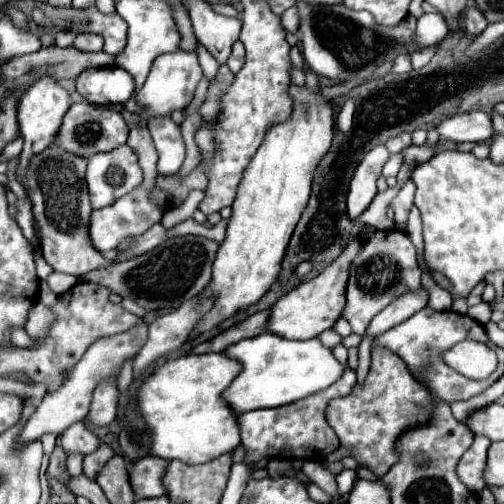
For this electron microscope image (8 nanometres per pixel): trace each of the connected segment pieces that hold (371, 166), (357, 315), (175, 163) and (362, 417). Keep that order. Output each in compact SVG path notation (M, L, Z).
M377 146L369 150L363 162L357 166L351 186L349 186L349 194L347 194L349 218L357 218L375 198L377 194L375 182L381 176L381 168L387 162L387 158L389 158L389 150L385 146Z
M397 228L379 230L373 238L365 240L349 266L349 280L345 290L345 308L341 316L351 324L355 334L363 334L367 328L367 316L381 312L393 298L407 294L409 290L421 290L421 270L415 260L415 246L409 236Z
M149 116L147 120L149 120L149 130L159 154L158 174L178 173L186 157L186 147L180 127L167 116Z
M371 346L371 370L367 378L363 380L363 384L355 384L355 388L345 398L335 398L333 402L329 402L325 418L339 436L341 446L349 448L351 456L361 466L365 464L367 470L381 478L397 462L397 436L409 426L425 422L429 410L429 394L413 380L405 362L385 348Z

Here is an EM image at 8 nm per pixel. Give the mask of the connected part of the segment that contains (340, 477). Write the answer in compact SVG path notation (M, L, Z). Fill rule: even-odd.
M343 470L341 474L337 474L337 486L339 486L339 492L341 492L341 494L351 492L355 478L357 478L357 476L355 476L355 470Z

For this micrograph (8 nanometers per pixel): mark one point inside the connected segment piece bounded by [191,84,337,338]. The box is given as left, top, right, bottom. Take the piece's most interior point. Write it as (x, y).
(275, 187)

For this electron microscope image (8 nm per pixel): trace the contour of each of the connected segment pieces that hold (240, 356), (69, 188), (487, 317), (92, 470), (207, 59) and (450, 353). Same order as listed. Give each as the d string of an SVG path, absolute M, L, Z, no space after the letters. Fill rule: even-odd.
M265 332L261 336L241 340L225 348L223 354L241 364L241 374L237 374L237 378L223 392L223 402L237 416L257 408L277 408L289 402L297 402L313 392L325 390L343 374L343 366L317 338L285 340L281 336Z
M51 144L29 160L23 178L23 188L33 204L43 258L53 270L73 276L83 276L89 270L113 264L103 254L97 254L97 250L93 250L93 242L89 242L89 218L93 206L85 182L85 168L87 158L77 158L77 154L67 154L67 150Z
M481 302L481 304L477 304L477 306L471 306L469 312L467 312L467 316L485 326L485 324L491 322L491 308L489 308L487 302Z
M101 444L97 452L85 456L83 460L83 474L89 478L89 480L95 480L99 470L105 466L105 462L109 462L109 458L113 458L115 452L107 446L107 444Z
M197 44L197 56L199 56L199 64L201 64L201 68L203 68L203 72L209 76L209 82L213 80L213 76L215 76L215 72L217 72L217 68L219 68L219 64L217 64L217 60L213 58L213 56L209 56L209 52L203 48L203 46L199 46Z
M463 340L455 346L451 346L442 354L443 362L447 362L453 370L459 374L471 378L471 380L487 380L495 368L497 368L497 354L491 350L487 344L473 342L473 340ZM469 370L477 372L471 376Z

